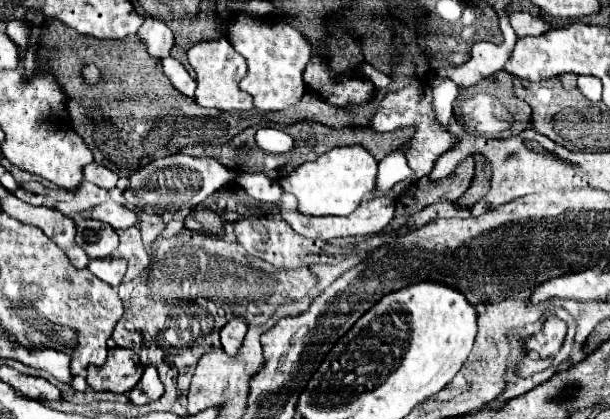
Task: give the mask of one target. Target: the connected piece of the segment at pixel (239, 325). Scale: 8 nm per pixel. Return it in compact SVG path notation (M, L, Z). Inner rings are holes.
M233 318L231 322L227 322L221 328L221 346L223 346L223 350L227 354L235 356L239 352L239 348L241 348L245 332L247 332L247 324L241 318Z

